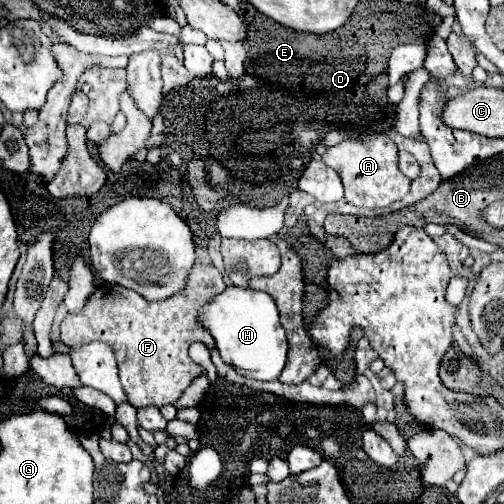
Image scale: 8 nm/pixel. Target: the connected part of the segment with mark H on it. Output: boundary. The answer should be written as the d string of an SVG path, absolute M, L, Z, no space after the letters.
M230 286L226 288L224 294L216 296L216 300L212 300L200 314L200 322L210 330L210 334L216 340L216 348L222 356L222 360L230 366L234 366L242 376L246 378L254 378L254 380L278 380L284 366L286 366L286 356L288 356L288 340L284 334L284 328L278 320L278 310L274 300L258 290L250 290L250 288L236 288Z

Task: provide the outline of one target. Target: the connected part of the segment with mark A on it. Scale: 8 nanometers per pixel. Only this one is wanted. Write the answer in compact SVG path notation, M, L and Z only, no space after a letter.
M366 134L360 140L346 140L338 146L332 146L326 150L326 154L322 156L322 160L326 164L330 164L332 170L336 170L342 178L344 184L344 194L346 194L346 201L354 206L362 206L362 208L370 209L370 217L372 217L372 210L380 210L380 208L388 208L390 204L402 200L408 192L410 192L410 180L400 172L398 168L398 148L396 144L386 136L386 134Z

